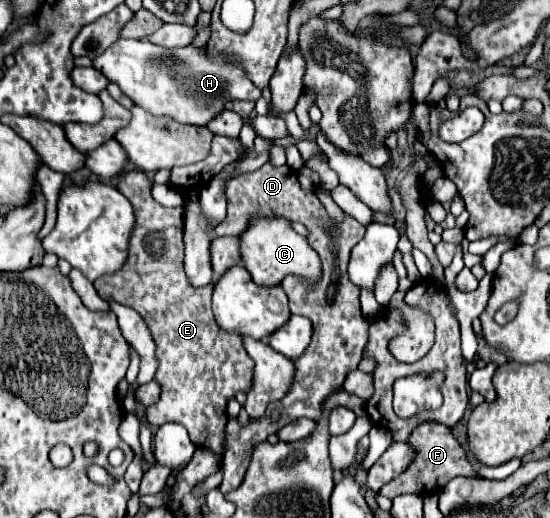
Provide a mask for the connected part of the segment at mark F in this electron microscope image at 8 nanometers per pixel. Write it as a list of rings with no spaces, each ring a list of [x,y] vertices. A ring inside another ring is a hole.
[[[421,424],[419,428],[415,428],[415,432],[409,438],[409,444],[417,448],[417,458],[413,460],[411,468],[407,468],[407,472],[403,472],[403,476],[391,480],[391,484],[385,484],[379,494],[387,496],[387,498],[395,498],[401,494],[419,494],[419,496],[427,496],[433,492],[443,490],[443,486],[457,478],[457,476],[473,476],[473,466],[469,464],[465,450],[461,448],[461,444],[455,440],[455,436],[451,434],[451,430],[443,424]]]

